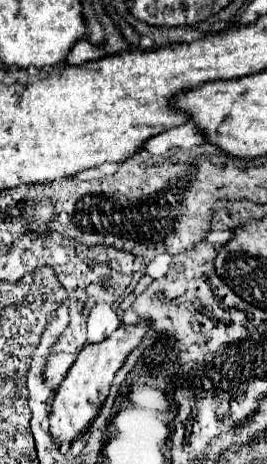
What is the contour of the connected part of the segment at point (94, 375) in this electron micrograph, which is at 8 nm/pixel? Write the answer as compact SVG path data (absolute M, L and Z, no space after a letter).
M139 323L139 325L121 325L111 337L107 337L103 343L99 345L85 345L77 357L77 361L73 363L73 367L69 369L65 381L61 383L53 405L51 405L51 415L49 415L49 433L51 437L63 445L63 443L73 443L79 435L87 433L91 429L91 421L97 417L101 403L105 401L105 397L109 395L109 387L111 381L115 377L115 373L121 369L125 357L139 345L139 341L143 339L145 331L147 331L147 323Z

